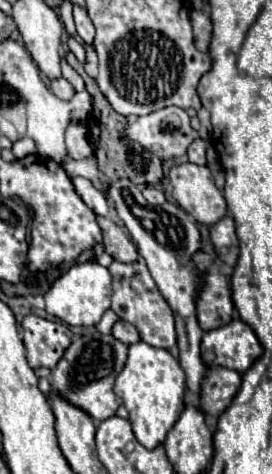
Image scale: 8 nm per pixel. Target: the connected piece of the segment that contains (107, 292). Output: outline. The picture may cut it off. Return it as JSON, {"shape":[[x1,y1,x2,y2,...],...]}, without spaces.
{"shape":[[83,262,61,274,45,294,45,310,69,326,95,326,111,306,111,274,99,262]]}

